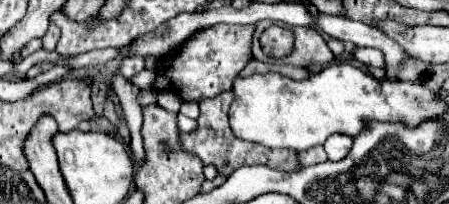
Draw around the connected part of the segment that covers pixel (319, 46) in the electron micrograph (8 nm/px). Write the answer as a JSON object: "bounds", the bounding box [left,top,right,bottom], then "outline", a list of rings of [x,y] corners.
{"bounds":[253,20,334,67],"outline":[[[271,20],[259,21],[253,33],[253,57],[264,63],[285,63],[285,65],[297,65],[297,67],[309,67],[309,65],[327,65],[334,59],[334,55],[325,43],[325,39],[311,27],[289,27],[295,35],[295,47],[293,53],[283,59],[273,59],[261,51],[259,47],[259,35],[273,25]]]}

